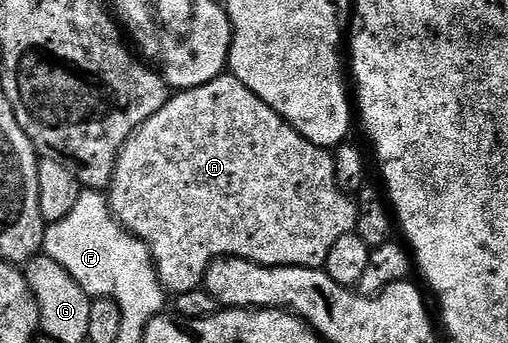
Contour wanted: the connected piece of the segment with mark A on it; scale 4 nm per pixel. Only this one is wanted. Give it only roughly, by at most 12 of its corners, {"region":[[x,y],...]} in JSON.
{"region":[[224,72],[123,146],[111,212],[172,295],[326,263],[330,149]]}

